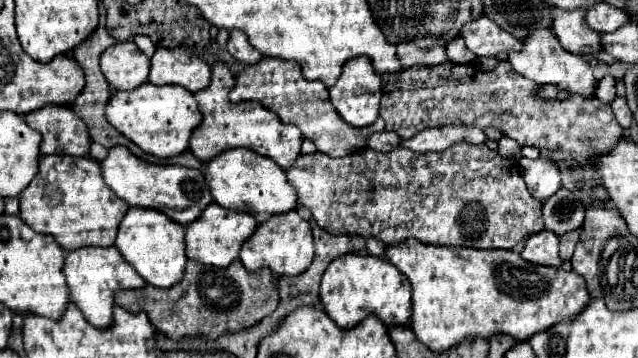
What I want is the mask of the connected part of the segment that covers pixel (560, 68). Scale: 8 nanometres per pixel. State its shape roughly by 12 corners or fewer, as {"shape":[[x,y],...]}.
{"shape":[[547,28],[529,34],[509,64],[539,86],[591,98],[597,80]]}

